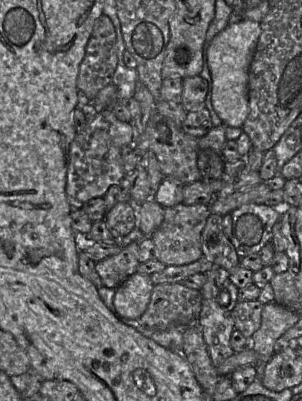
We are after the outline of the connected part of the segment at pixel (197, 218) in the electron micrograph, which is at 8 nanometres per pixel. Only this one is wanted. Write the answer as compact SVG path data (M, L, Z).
M176 204L166 208L161 225L150 236L155 247L157 260L166 266L190 264L203 257L201 236L207 218L211 214L209 205Z

